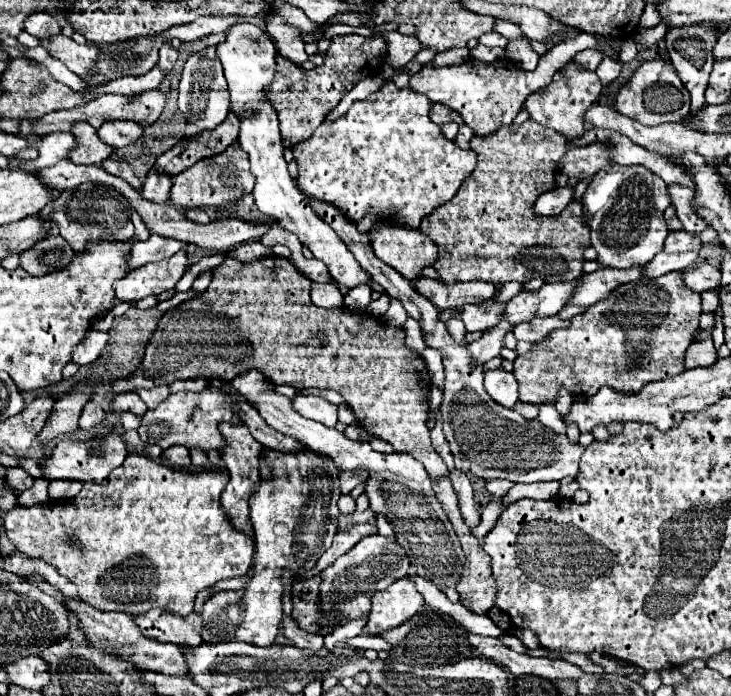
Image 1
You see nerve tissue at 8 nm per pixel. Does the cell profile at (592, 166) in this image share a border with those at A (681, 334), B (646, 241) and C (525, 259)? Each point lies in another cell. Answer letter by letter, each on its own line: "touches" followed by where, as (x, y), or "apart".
A: apart
B: touches (602, 169)
C: touches (560, 159)

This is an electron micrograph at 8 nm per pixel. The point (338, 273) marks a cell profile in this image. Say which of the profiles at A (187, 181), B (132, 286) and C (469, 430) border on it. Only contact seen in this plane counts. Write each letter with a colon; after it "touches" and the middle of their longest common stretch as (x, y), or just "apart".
A: touches (249, 167)
B: apart
C: touches (340, 237)

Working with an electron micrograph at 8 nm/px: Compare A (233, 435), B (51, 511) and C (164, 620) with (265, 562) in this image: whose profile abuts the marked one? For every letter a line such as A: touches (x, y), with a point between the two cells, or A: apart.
A: touches (248, 509)
B: touches (254, 551)
C: touches (202, 628)

